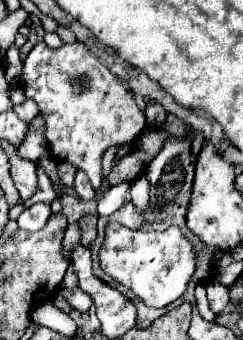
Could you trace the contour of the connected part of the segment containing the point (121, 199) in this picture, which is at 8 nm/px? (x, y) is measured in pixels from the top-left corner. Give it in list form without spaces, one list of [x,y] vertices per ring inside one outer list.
[[[130,184],[110,186],[102,194],[102,198],[98,202],[98,214],[100,216],[110,216],[110,214],[114,214],[118,208],[122,208],[128,202],[130,202]]]

